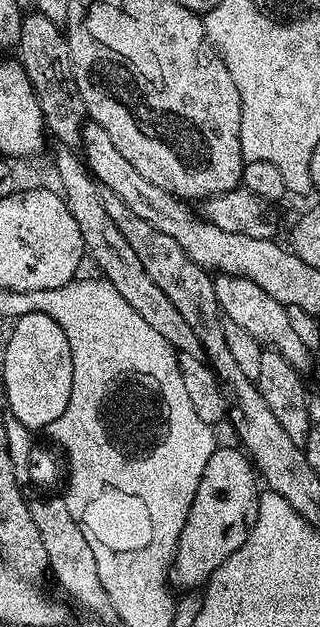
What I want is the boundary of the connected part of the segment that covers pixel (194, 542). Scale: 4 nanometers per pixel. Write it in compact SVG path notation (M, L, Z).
M215 448L213 455L209 455L209 463L205 463L201 483L197 483L170 572L174 584L179 584L183 589L198 590L206 586L213 571L217 571L217 567L221 567L221 563L225 563L233 551L241 548L255 525L261 492L257 470L242 448L234 448Z

